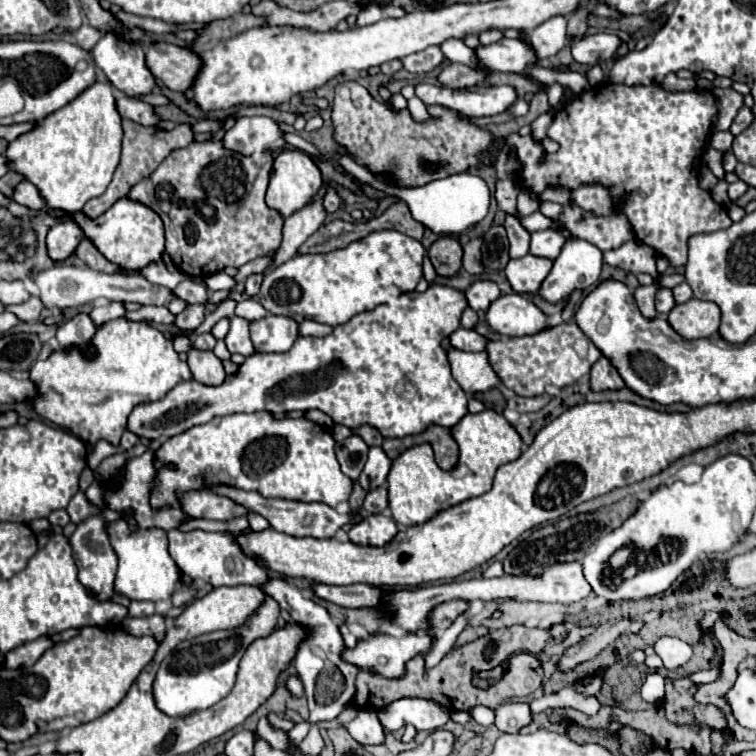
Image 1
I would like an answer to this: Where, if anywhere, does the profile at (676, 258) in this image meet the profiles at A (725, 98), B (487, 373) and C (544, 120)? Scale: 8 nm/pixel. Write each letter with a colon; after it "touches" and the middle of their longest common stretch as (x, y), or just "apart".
A: touches (716, 102)
B: apart
C: touches (550, 124)

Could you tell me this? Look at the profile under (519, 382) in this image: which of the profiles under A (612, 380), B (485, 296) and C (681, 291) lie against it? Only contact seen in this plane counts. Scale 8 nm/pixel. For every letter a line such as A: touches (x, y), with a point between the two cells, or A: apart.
A: touches (593, 365)
B: apart
C: apart

